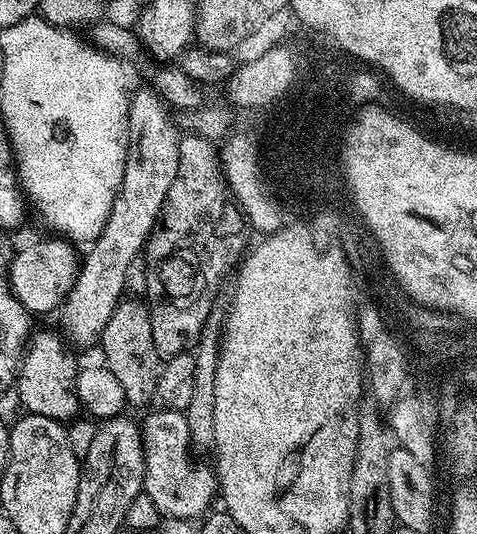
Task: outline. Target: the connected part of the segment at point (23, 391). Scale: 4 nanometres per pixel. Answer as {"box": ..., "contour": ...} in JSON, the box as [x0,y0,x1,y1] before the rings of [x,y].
{"box":[16,330,80,421],"contour":[[[35,330],[31,334],[28,343],[29,346],[25,348],[21,363],[18,364],[16,372],[16,398],[23,408],[31,415],[39,415],[40,417],[48,417],[49,419],[57,419],[59,421],[67,421],[74,414],[79,413],[80,404],[78,402],[78,395],[75,391],[75,379],[80,370],[79,364],[74,364],[70,360],[70,355],[66,352],[62,345],[64,342],[61,334],[53,335],[50,331]]]}

